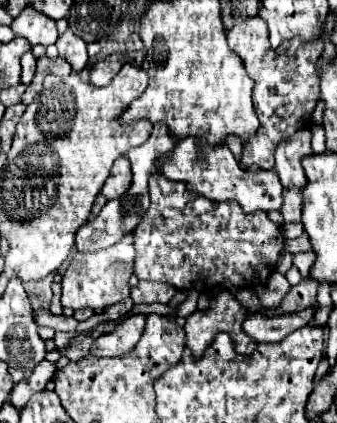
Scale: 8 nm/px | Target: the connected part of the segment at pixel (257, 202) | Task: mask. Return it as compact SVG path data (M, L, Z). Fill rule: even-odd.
M184 139L176 143L174 153L158 167L158 171L164 177L186 183L194 193L210 201L236 201L238 205L242 205L246 213L280 209L278 193L282 191L282 185L280 185L276 171L244 171L238 167L228 147L210 147L206 149L206 155L204 153L196 155L196 151L198 151L198 141L194 139Z

